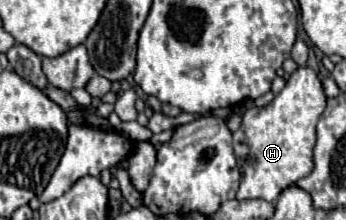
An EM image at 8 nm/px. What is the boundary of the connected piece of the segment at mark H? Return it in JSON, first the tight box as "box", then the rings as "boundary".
{"box":[232,67,326,203],"boundary":[[[298,67],[286,81],[286,87],[266,107],[252,107],[242,115],[240,129],[232,141],[242,169],[236,199],[266,199],[274,203],[282,191],[314,169],[316,123],[326,109],[326,101],[320,75],[312,67]]]}

